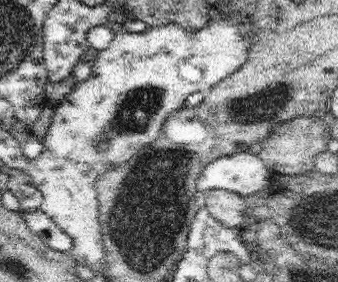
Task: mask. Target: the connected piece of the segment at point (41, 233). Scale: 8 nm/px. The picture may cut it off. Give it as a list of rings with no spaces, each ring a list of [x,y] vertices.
[[[40,208],[38,211],[21,211],[31,233],[38,235],[53,250],[69,252],[72,247],[71,238],[58,227],[52,218],[48,217]]]

